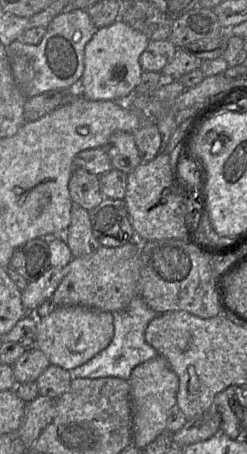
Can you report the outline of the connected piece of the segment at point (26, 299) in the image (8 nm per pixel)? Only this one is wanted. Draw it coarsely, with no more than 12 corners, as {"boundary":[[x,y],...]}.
{"boundary":[[49,267],[21,292],[27,314],[54,291],[69,272]]}

